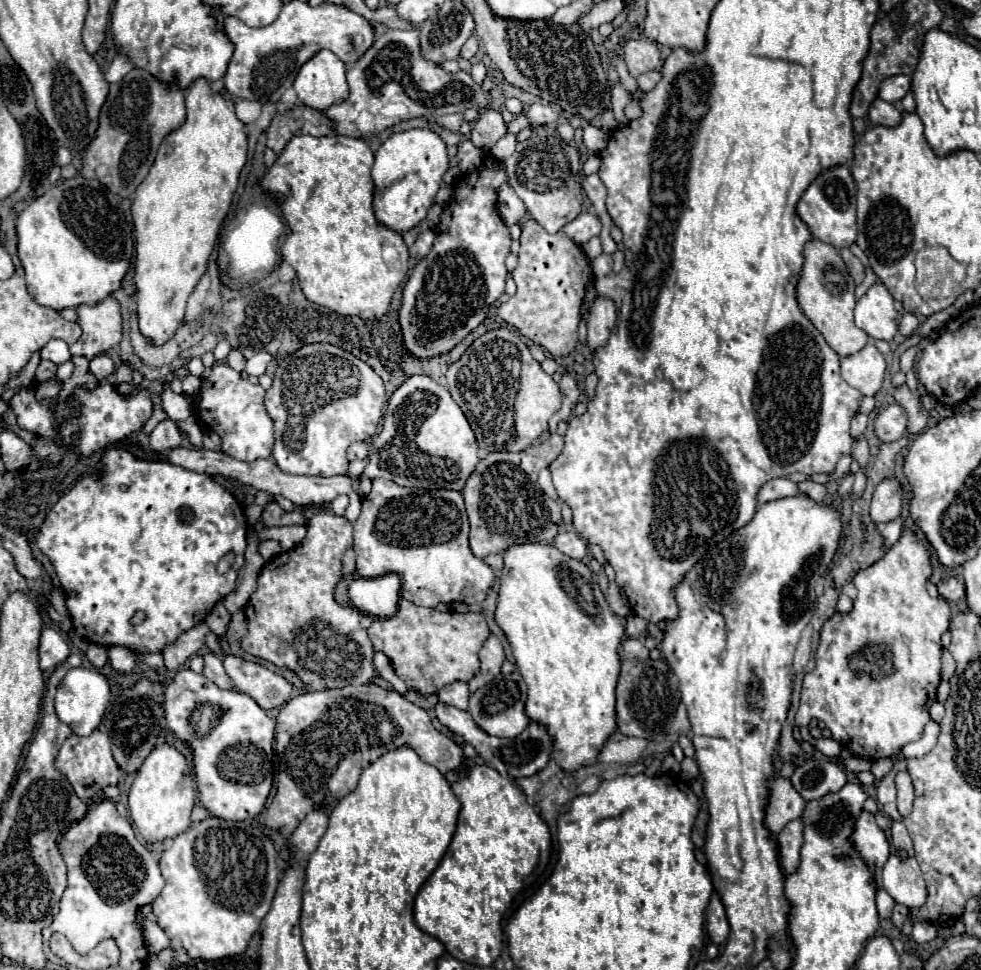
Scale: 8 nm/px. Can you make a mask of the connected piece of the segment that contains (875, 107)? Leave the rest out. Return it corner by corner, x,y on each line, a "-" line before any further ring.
877,98
871,104
869,120
873,120
873,124
881,124
881,126
899,126
903,120
903,112
895,104

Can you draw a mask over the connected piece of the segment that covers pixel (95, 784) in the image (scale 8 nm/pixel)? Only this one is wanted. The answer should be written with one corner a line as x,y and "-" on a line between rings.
95,730
95,734
85,736
85,738
71,734
59,750
57,766
59,766
59,770
63,770
63,774
71,782
75,794
79,794
79,798
85,802
89,802
105,786
117,786
117,782
121,778
121,770
111,754
111,740
107,734
103,734
99,730

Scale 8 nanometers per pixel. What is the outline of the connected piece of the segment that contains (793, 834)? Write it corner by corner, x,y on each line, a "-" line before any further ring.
799,818
789,822
781,830
781,834
777,836
777,844
779,844
781,868
785,874
791,874
791,870
795,870
799,864
799,850
803,844
803,824

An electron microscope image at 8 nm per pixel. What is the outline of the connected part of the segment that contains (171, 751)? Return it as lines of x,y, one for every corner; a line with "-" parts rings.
173,744
153,748
139,768
129,792
129,814
147,842
161,842
181,834
191,824
191,810
195,802
195,778
185,756

